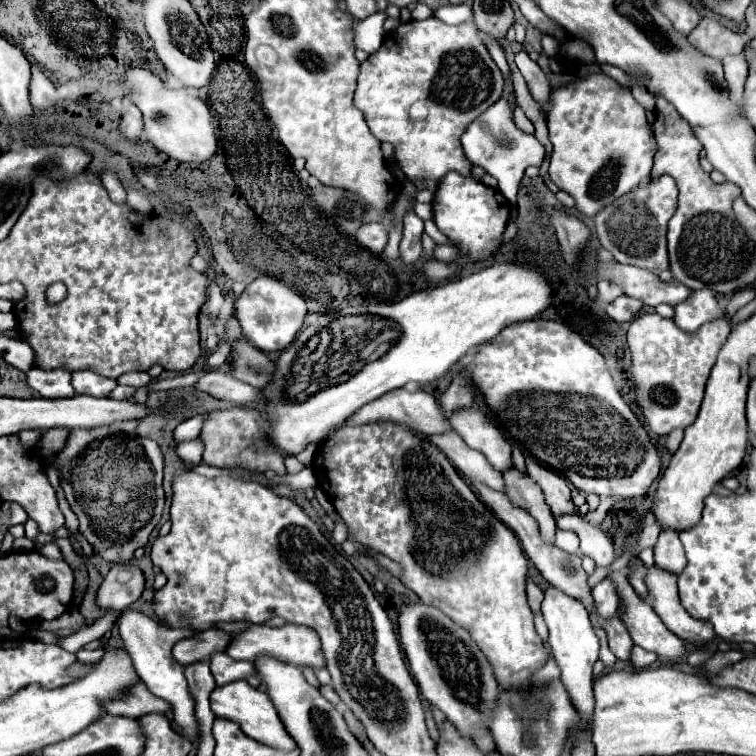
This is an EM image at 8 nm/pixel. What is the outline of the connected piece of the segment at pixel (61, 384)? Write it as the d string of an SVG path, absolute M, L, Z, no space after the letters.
M30 368L26 372L28 386L40 392L42 398L70 398L74 396L74 388L70 384L70 372L66 370L40 370Z

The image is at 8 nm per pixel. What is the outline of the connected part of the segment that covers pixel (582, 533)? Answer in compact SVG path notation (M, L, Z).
M570 514L556 520L558 528L574 530L580 536L580 552L590 556L598 568L610 568L614 562L614 548L606 532L600 530L600 526L592 526L584 522L582 514Z

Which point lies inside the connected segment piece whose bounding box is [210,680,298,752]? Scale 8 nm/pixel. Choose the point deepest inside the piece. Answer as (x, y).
(252, 709)

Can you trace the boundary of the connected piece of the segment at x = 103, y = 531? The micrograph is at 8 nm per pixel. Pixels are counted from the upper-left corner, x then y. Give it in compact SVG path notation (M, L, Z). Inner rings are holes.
M108 426L92 430L70 430L66 446L56 454L60 486L80 520L80 534L104 560L130 562L134 550L146 546L164 508L160 446L136 434L126 434Z

